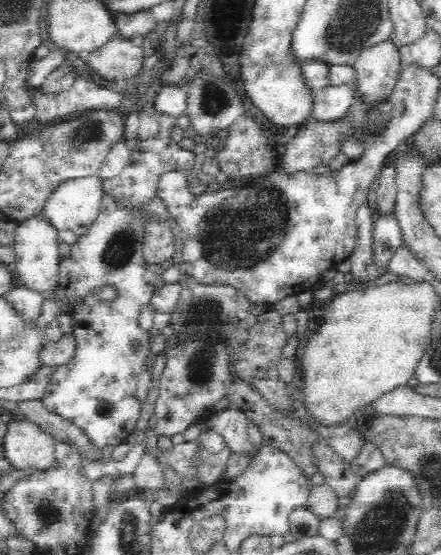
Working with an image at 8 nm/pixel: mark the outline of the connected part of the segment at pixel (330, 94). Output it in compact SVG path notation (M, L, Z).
M330 85L313 93L312 117L325 123L344 119L354 104L355 85Z

